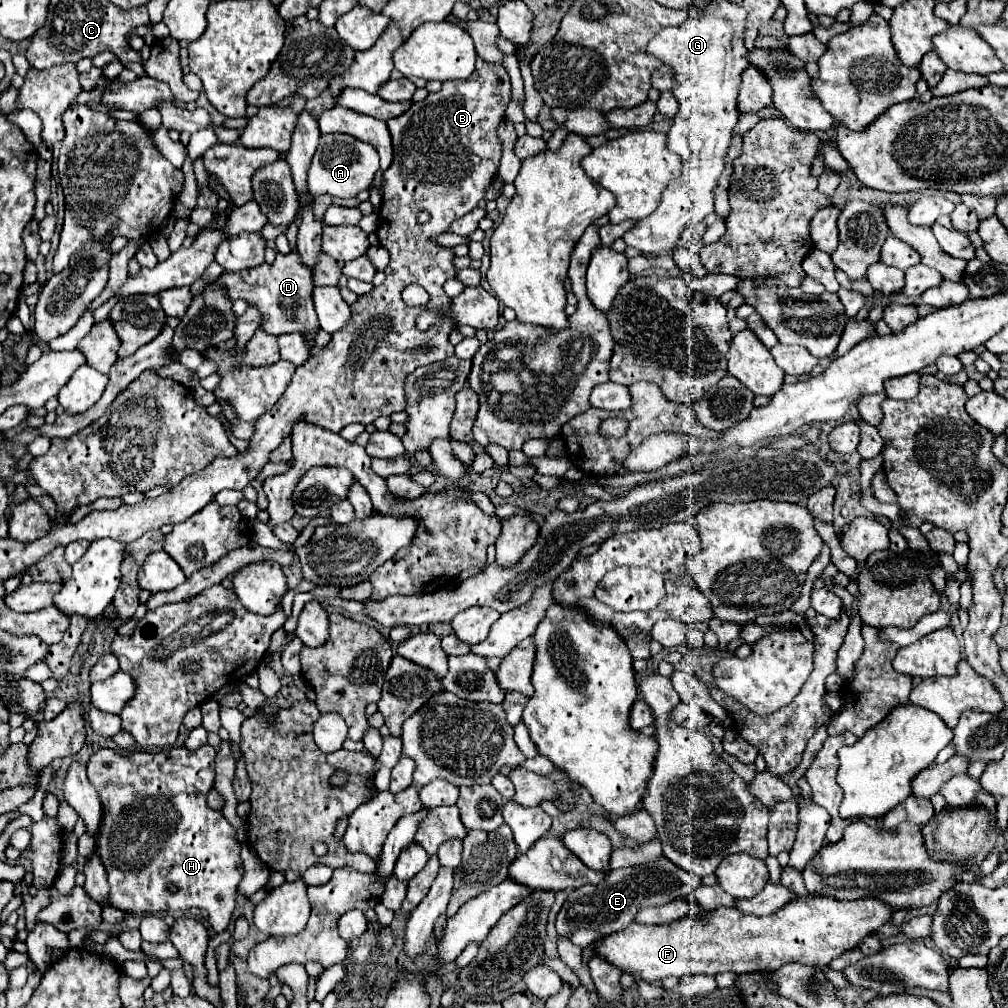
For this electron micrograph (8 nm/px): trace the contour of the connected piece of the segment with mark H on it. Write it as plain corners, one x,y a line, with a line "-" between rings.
203,746
201,750
195,750
193,754
187,754
185,748
169,748
161,752
117,752
117,750
97,750
89,764
87,764
87,776
89,782
97,788
99,798
105,808
105,824
101,830
99,838
99,854
103,858
107,876
109,876
109,904
119,908
119,910
129,910
129,912
159,912
159,910
189,910
189,908
205,908
209,912
209,924
215,934
221,934
231,920
231,912
235,910
235,898
237,898
237,886
243,878
243,862
239,856
239,840
235,830
229,826
229,822
223,818
221,812
211,810
205,802
207,792
213,786
213,758
215,758
215,748
213,746

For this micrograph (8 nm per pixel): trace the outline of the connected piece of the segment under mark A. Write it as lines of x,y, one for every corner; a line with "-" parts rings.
323,134
309,166
309,192
331,194
337,198
353,198
361,190
369,190
379,170
379,154
373,146
349,136
349,134

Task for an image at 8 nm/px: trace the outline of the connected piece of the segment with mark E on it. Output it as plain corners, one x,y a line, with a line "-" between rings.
663,856
641,866
609,870
599,884
585,884
569,892
565,904
557,914
557,934
569,938
581,948
587,948
597,938
629,926
641,908
663,906
675,898
685,898
699,884
701,878
689,874
687,870
681,870
679,866
673,866
673,862

